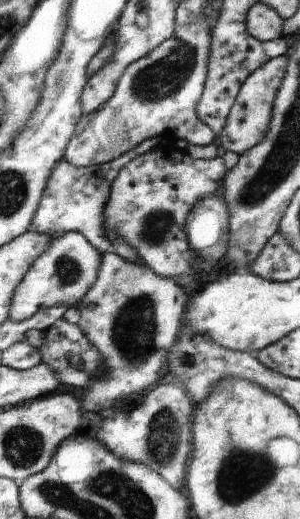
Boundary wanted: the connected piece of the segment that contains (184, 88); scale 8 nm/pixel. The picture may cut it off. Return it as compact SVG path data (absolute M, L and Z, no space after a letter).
M206 22L176 25L174 34L169 39L127 67L125 73L118 79L115 93L97 111L82 114L81 121L77 125L77 133L70 139L67 146L66 162L78 168L101 166L126 154L146 139L158 140L163 135L169 135L179 144L213 143L216 135L196 114L196 107L203 93L208 72L211 40L211 27L207 26Z

